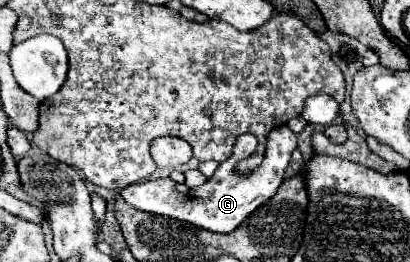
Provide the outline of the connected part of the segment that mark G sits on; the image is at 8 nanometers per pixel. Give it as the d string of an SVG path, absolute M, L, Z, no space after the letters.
M282 125L280 129L272 129L272 133L268 135L264 163L248 173L240 173L238 163L248 159L254 153L254 137L246 133L244 137L238 137L238 141L234 145L234 155L228 161L220 163L216 173L202 187L188 189L186 185L174 183L170 177L162 177L162 179L148 179L142 183L132 183L132 185L124 187L120 191L120 195L124 197L124 201L128 205L132 205L140 211L188 221L196 227L202 227L202 229L214 231L214 233L230 233L256 207L260 207L264 201L268 201L276 193L276 189L280 187L280 183L284 179L284 171L290 163L290 155L296 147L298 147L296 133L288 125Z

